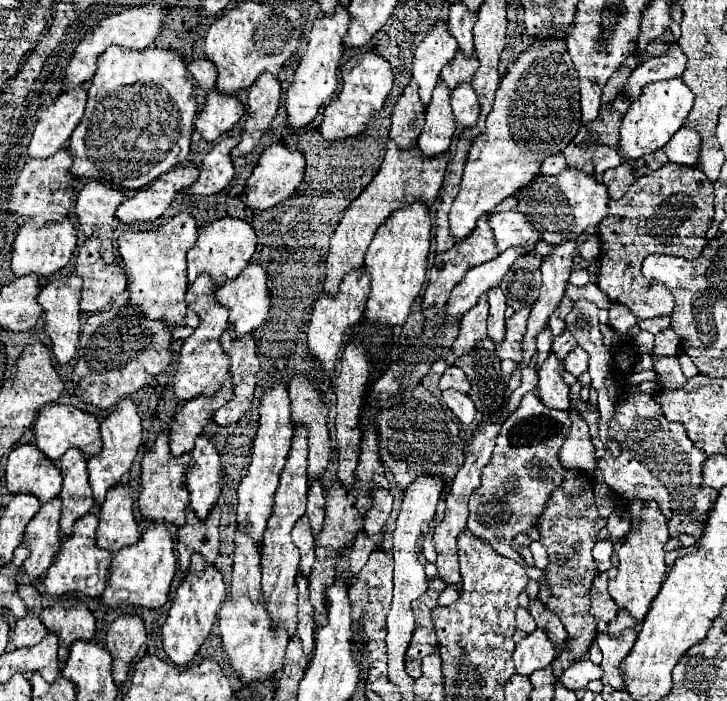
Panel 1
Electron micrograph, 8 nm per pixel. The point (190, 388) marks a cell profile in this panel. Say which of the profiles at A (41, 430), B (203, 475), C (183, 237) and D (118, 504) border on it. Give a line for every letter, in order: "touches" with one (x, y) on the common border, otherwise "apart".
A: apart
B: apart
C: touches (192, 308)
D: apart

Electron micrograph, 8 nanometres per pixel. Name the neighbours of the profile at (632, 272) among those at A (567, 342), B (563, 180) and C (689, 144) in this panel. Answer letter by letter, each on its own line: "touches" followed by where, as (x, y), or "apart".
A: apart
B: touches (608, 213)
C: touches (682, 164)

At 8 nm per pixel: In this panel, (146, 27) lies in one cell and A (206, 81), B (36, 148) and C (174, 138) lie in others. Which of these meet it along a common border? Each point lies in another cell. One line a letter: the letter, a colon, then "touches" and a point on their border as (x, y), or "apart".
A: apart
B: touches (77, 86)
C: touches (117, 45)

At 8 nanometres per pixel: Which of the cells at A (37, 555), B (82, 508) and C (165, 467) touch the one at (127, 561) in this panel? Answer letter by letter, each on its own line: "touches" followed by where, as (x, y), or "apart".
A: apart
B: apart
C: touches (158, 520)

